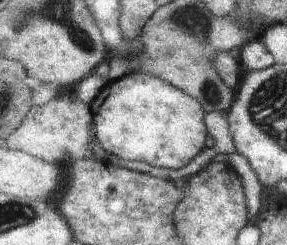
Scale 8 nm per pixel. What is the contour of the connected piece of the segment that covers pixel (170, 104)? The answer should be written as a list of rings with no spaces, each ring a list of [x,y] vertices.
[[[135,70],[130,75],[111,81],[93,105],[95,124],[101,144],[120,158],[141,160],[153,166],[183,168],[195,160],[207,140],[207,112],[197,97],[182,91],[169,81]]]

